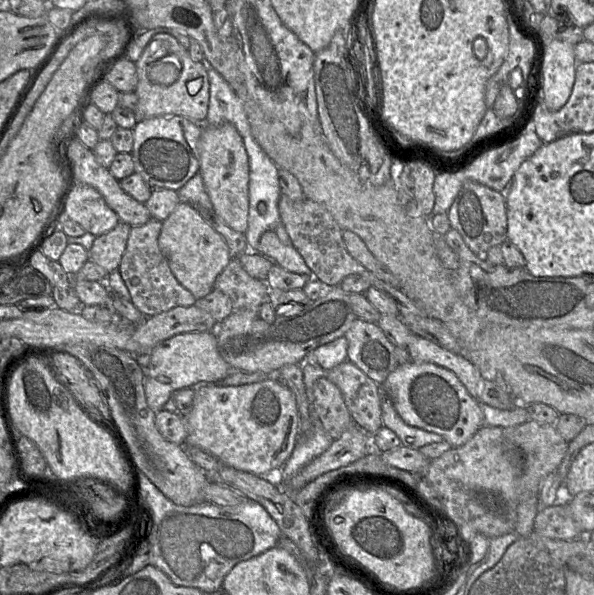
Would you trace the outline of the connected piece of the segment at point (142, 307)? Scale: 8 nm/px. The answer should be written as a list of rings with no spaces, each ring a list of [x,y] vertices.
[[[154,218],[143,225],[131,227],[127,246],[117,269],[130,292],[130,301],[145,317],[155,316],[178,306],[189,307],[197,300],[178,282],[161,252],[158,245],[161,228],[162,221]]]

